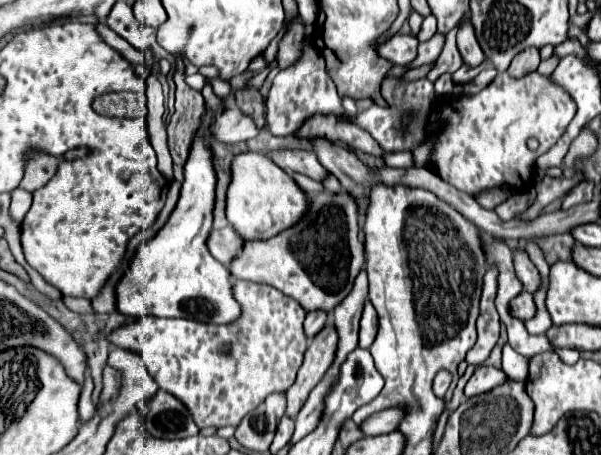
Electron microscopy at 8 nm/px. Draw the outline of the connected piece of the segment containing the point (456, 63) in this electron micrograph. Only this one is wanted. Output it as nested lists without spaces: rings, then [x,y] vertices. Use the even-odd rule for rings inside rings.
[[[457,28],[445,34],[445,46],[443,46],[443,52],[441,52],[439,58],[435,60],[435,66],[431,68],[431,72],[427,74],[427,78],[429,78],[431,82],[435,82],[441,74],[445,74],[445,72],[451,72],[451,74],[453,74],[457,68],[463,66],[461,54],[459,54],[457,44],[455,44],[455,34],[457,34]]]

